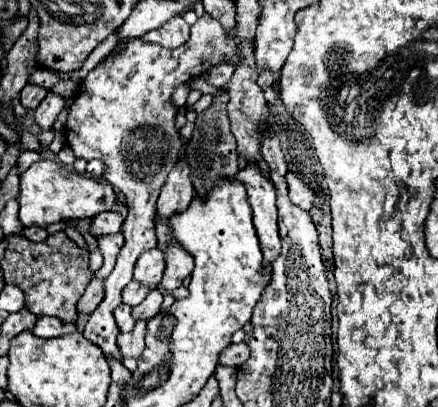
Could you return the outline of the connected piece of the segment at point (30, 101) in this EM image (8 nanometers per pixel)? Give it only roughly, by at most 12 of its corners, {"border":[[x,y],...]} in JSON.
{"border":[[27,83],[21,91],[21,103],[35,107],[47,95],[47,89]]}

